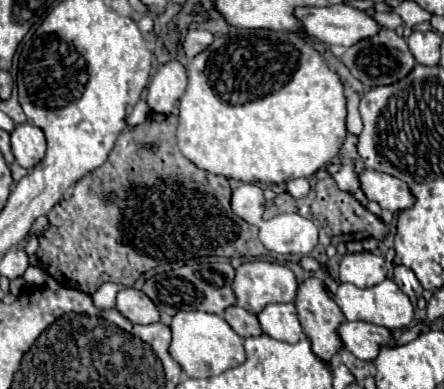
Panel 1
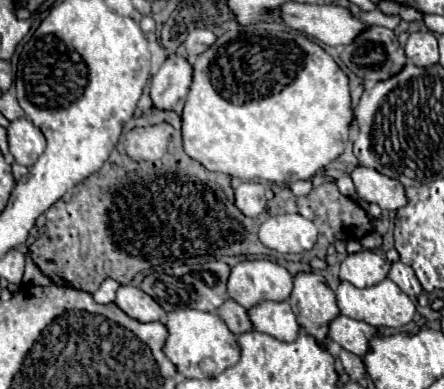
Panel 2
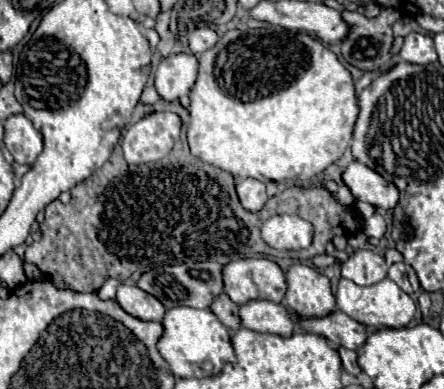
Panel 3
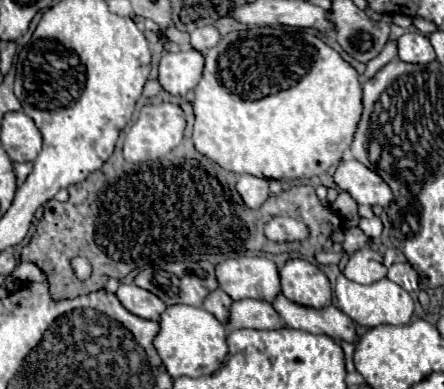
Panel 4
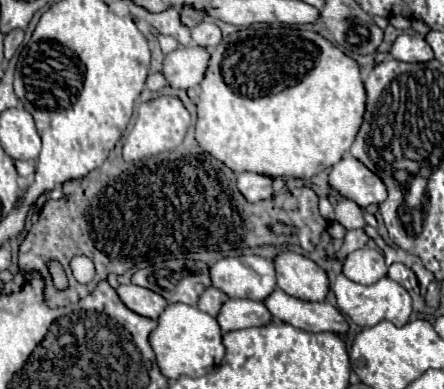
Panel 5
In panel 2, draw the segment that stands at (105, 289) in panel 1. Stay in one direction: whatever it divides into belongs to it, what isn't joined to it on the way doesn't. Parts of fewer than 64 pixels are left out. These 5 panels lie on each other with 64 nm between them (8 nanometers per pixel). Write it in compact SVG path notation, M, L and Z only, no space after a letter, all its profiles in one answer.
M104 280L102 282L102 286L94 292L94 300L98 302L98 304L110 304L110 302L114 302L114 298L116 298L116 290L118 290L118 282L116 280Z

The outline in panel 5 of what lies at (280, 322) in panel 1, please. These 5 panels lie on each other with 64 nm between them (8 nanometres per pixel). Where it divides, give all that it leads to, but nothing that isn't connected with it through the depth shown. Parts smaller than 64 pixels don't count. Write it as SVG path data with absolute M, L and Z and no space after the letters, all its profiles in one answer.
M232 298L228 300L228 304L224 304L224 308L220 310L220 316L218 316L218 324L224 332L266 326L272 320L274 320L274 316L264 306L264 302L232 300Z

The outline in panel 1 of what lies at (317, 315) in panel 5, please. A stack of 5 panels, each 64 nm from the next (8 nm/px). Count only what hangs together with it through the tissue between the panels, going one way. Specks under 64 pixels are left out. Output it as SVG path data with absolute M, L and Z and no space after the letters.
M344 322L338 328L338 334L344 346L360 360L372 362L382 346L392 346L392 332L384 326L376 326L370 322Z

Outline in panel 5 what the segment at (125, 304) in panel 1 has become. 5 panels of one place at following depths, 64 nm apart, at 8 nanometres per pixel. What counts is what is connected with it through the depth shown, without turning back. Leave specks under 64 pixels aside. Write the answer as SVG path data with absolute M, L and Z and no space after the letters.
M128 284L128 286L120 286L116 292L118 292L120 300L132 312L136 312L140 316L146 316L146 318L152 318L152 320L158 320L158 316L168 306L168 302L160 294L156 294L156 292L148 290L148 288L142 288L142 286Z

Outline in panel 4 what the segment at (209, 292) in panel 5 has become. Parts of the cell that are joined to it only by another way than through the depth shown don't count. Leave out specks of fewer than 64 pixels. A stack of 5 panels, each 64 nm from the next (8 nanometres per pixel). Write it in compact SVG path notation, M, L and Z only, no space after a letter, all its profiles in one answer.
M218 288L216 292L212 292L212 296L208 296L208 300L204 300L202 308L208 310L210 314L214 314L222 324L228 324L230 304L232 304L232 298L224 290Z

